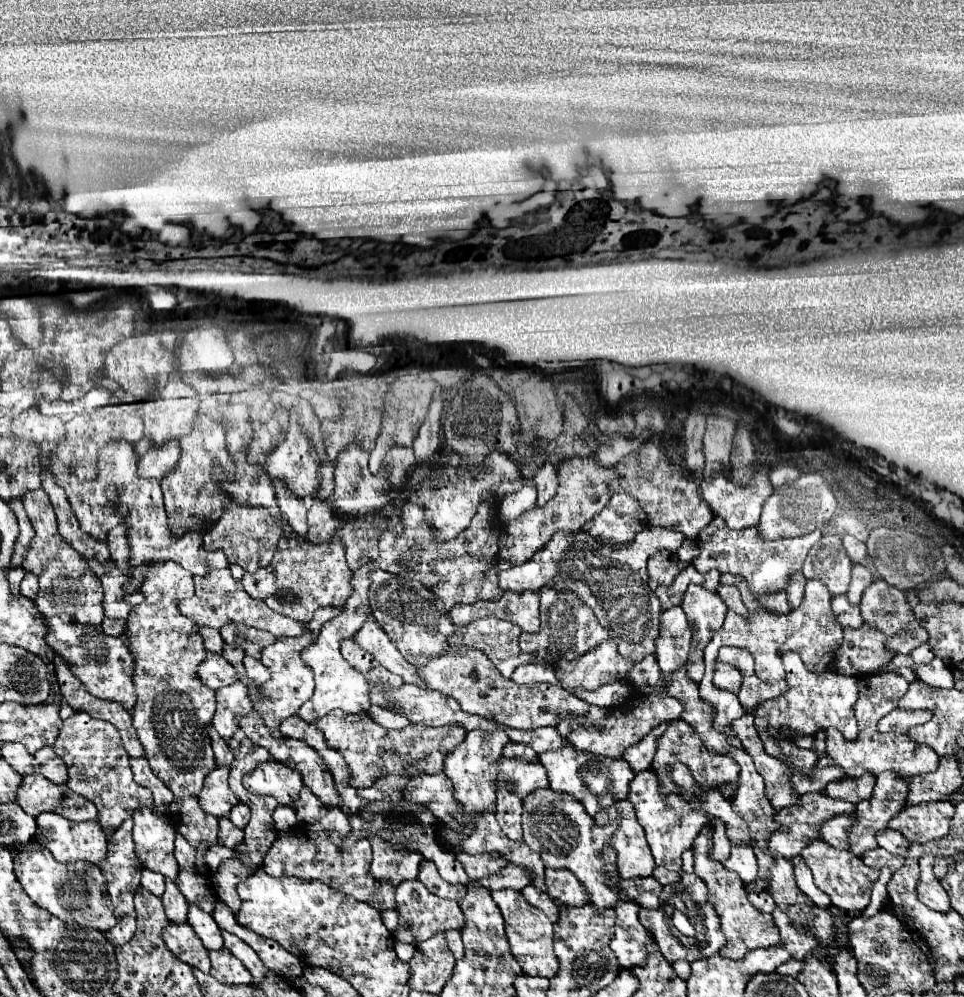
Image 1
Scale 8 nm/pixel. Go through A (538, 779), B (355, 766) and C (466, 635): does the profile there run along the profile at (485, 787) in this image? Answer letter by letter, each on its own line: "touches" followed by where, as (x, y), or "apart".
A: touches (497, 767)
B: touches (451, 749)
C: apart

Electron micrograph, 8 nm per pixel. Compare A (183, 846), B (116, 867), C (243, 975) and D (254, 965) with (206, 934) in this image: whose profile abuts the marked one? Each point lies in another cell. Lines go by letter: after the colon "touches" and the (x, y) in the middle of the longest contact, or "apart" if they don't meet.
A: touches (200, 908)
B: apart
C: touches (217, 949)
D: touches (222, 939)

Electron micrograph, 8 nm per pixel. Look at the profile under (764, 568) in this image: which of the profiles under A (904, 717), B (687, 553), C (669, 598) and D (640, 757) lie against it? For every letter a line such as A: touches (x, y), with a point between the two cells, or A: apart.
A: apart
B: touches (699, 551)
C: touches (697, 569)
D: apart

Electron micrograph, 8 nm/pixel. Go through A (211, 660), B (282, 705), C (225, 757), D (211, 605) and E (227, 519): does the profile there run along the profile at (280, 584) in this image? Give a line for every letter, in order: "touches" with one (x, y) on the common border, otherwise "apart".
A: apart
B: touches (322, 608)
C: apart
D: touches (267, 605)
E: touches (271, 559)

